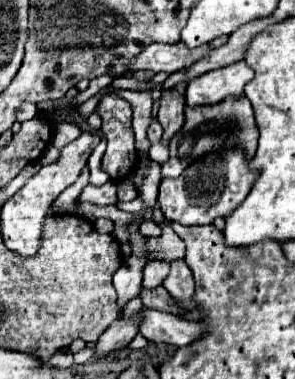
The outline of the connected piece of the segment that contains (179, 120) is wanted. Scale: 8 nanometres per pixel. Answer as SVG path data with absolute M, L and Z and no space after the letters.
M179 83L173 88L177 91L163 91L163 97L161 97L161 107L159 107L159 113L157 113L157 119L163 127L163 143L169 143L173 139L173 135L183 127L183 121L185 121L185 115L183 115L183 109L185 109L185 94L187 84Z

